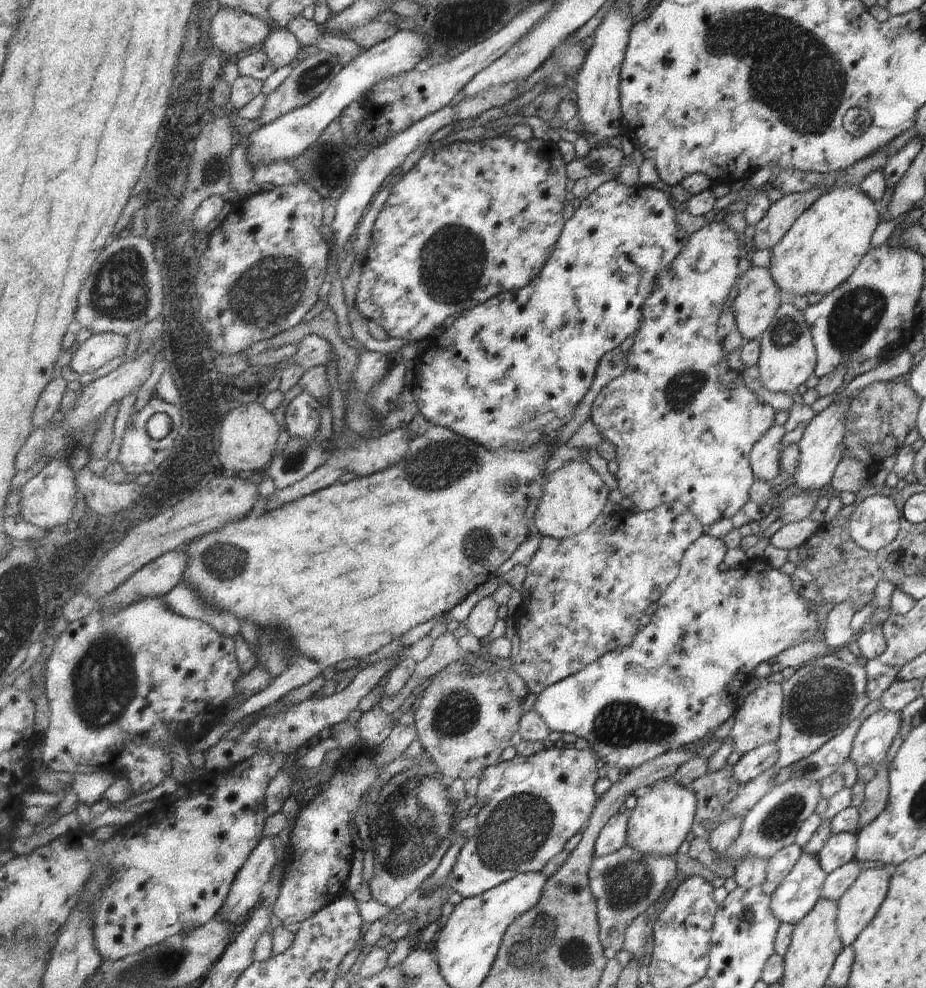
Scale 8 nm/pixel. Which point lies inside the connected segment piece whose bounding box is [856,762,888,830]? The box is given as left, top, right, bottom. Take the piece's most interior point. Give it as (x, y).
(875, 796)

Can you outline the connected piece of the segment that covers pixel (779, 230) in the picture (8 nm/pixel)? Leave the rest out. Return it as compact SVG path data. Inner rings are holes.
M813 188L807 192L786 194L771 203L765 211L765 216L754 224L752 240L755 250L771 249L775 246L795 218L821 194Z

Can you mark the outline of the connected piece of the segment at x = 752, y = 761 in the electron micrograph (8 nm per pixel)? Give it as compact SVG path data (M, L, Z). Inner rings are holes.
M776 740L761 744L754 750L748 751L739 758L735 766L732 766L732 778L739 785L745 785L760 773L773 768L777 758Z

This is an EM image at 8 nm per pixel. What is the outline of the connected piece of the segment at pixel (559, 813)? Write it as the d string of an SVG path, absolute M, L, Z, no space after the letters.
M590 748L585 750L545 749L531 758L517 755L510 761L499 761L483 774L476 796L480 810L476 815L475 835L462 847L459 860L448 879L450 891L456 891L463 899L480 896L517 876L541 873L541 870L563 852L565 844L577 832L583 832L594 814L600 796L595 792L597 774L597 754Z

